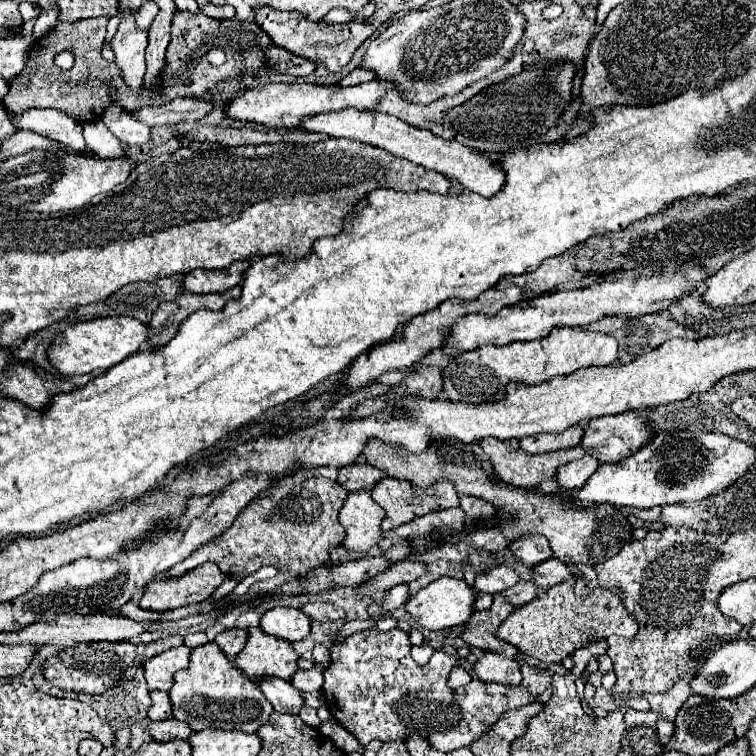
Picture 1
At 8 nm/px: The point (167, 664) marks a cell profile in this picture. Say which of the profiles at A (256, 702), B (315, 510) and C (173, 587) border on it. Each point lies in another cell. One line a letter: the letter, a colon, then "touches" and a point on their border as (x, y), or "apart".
A: touches (180, 670)
B: apart
C: apart

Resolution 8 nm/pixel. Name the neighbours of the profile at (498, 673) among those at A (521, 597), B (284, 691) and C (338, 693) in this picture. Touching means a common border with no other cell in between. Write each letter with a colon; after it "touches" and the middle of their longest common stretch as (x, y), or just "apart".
A: apart
B: apart
C: touches (492, 681)

